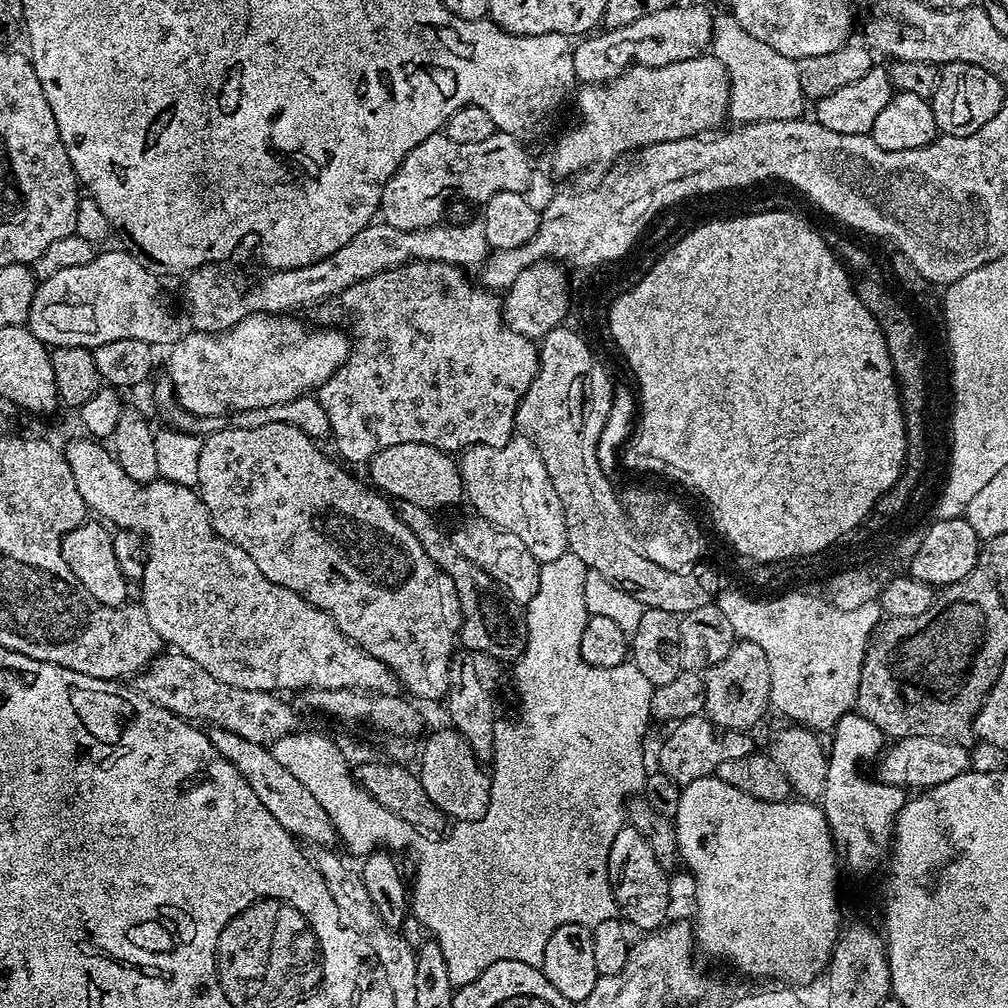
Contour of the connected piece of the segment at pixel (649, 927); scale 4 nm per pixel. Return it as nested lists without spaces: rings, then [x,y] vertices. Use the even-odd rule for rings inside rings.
[[[625,826],[618,830],[608,851],[608,874],[614,878],[619,915],[629,925],[632,923],[634,927],[641,928],[641,933],[647,934],[656,931],[669,919],[669,873],[658,862],[658,858],[654,858],[654,850],[650,850],[650,842],[646,842],[646,838],[636,828]]]

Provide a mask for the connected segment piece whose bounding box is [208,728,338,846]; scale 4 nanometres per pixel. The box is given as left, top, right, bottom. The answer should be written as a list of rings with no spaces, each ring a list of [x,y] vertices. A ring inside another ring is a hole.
[[[212,728],[208,737],[214,750],[218,750],[218,754],[229,760],[238,770],[238,774],[242,774],[242,778],[250,782],[250,790],[258,794],[258,802],[262,802],[262,806],[266,806],[266,810],[270,810],[270,814],[278,818],[278,822],[290,835],[302,842],[309,840],[309,845],[312,846],[332,846],[337,843],[336,827],[330,822],[326,810],[318,806],[314,794],[310,794],[310,790],[306,790],[302,782],[298,782],[298,778],[294,778],[294,774],[286,770],[286,766],[278,763],[271,747],[238,738],[238,734],[230,734],[230,730],[221,728]]]

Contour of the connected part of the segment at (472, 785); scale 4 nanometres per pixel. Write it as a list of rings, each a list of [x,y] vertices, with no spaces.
[[[451,726],[438,729],[425,742],[424,748],[422,744],[419,760],[418,775],[422,790],[426,790],[430,802],[434,802],[434,806],[438,806],[438,810],[442,810],[449,821],[465,820],[466,823],[475,825],[481,820],[492,801],[492,778],[474,750],[470,750],[470,742],[466,742],[460,732]]]

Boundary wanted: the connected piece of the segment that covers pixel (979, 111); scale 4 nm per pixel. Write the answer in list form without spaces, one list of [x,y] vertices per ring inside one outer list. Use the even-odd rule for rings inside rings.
[[[945,64],[942,68],[940,86],[932,96],[930,103],[936,114],[936,121],[945,133],[965,136],[982,130],[982,126],[986,126],[986,122],[990,122],[990,118],[994,118],[998,114],[998,110],[1006,103],[1004,92],[1006,92],[1006,88],[1001,84],[1000,79],[982,66]]]

